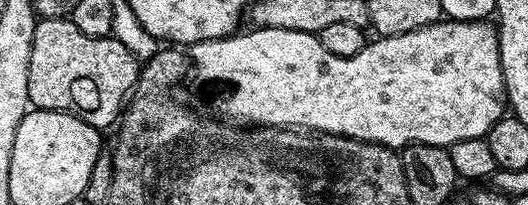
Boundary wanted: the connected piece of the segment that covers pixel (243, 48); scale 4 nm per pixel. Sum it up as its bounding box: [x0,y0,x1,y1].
[190,19,506,150]

